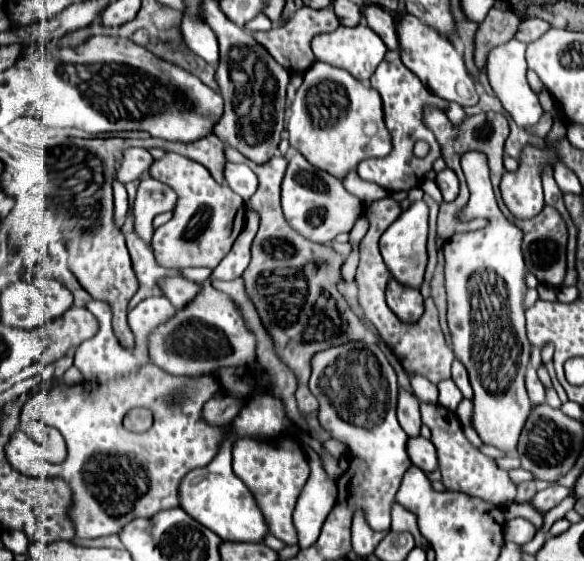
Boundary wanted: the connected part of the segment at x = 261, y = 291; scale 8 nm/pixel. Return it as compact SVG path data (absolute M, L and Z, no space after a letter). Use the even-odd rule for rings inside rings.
M226 148L224 154L230 162L244 162L258 174L258 190L248 200L248 206L258 210L260 214L260 230L252 242L252 258L248 268L242 274L246 294L254 302L266 332L274 342L276 356L294 372L298 378L296 400L302 414L310 414L318 410L318 400L308 390L310 378L310 358L326 350L330 346L338 346L348 340L362 340L364 326L358 316L348 308L340 292L336 290L336 282L340 276L342 256L336 254L326 244L314 244L294 232L284 220L280 206L280 184L286 172L286 158L274 156L266 164L254 164L234 148Z

